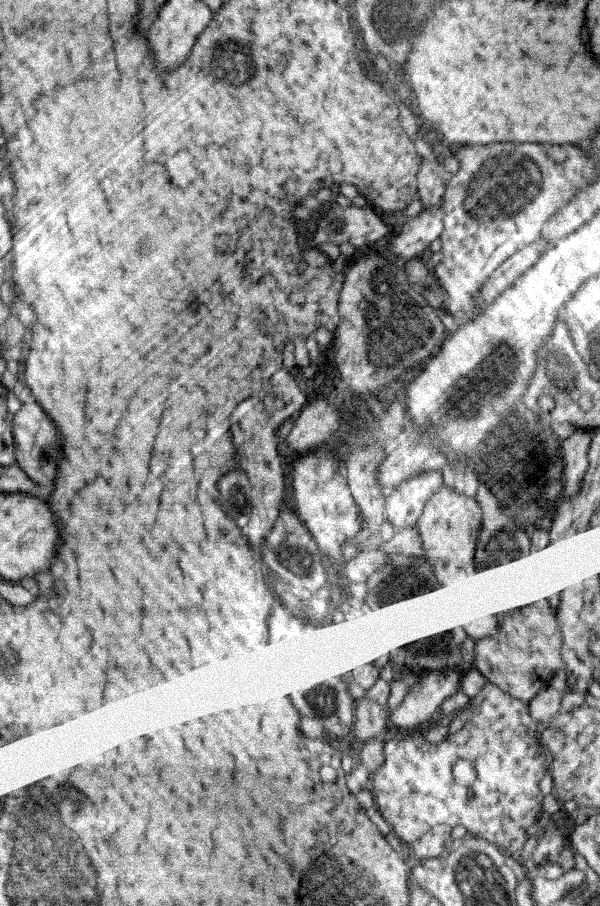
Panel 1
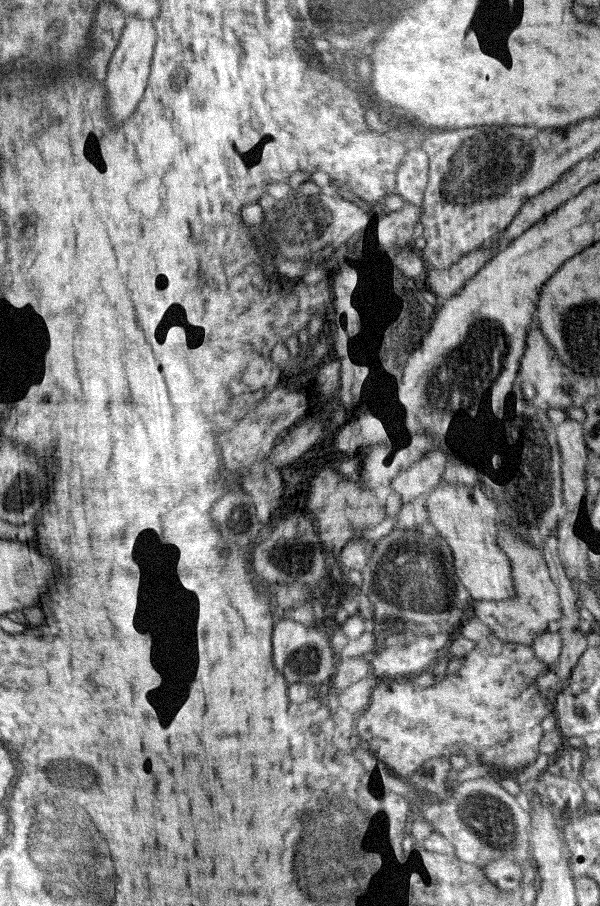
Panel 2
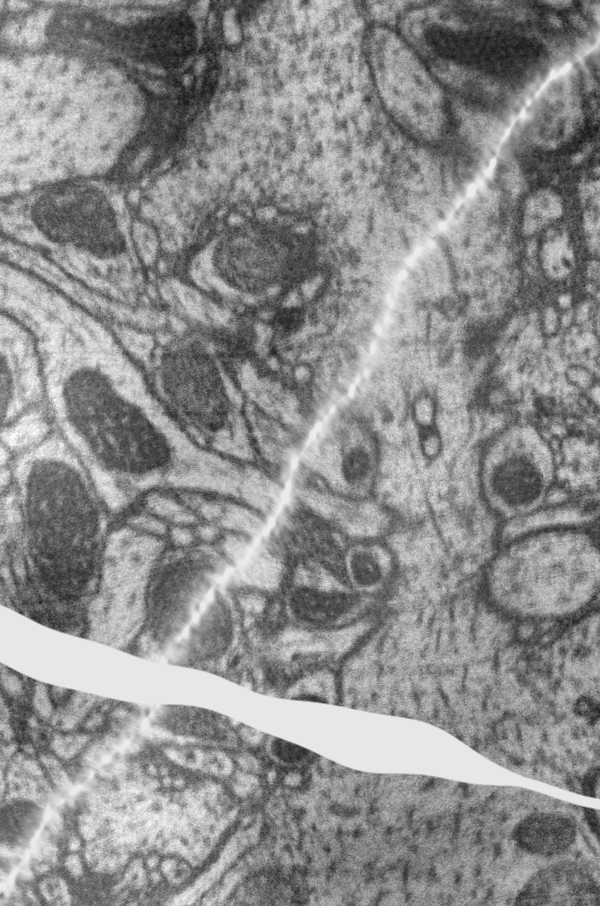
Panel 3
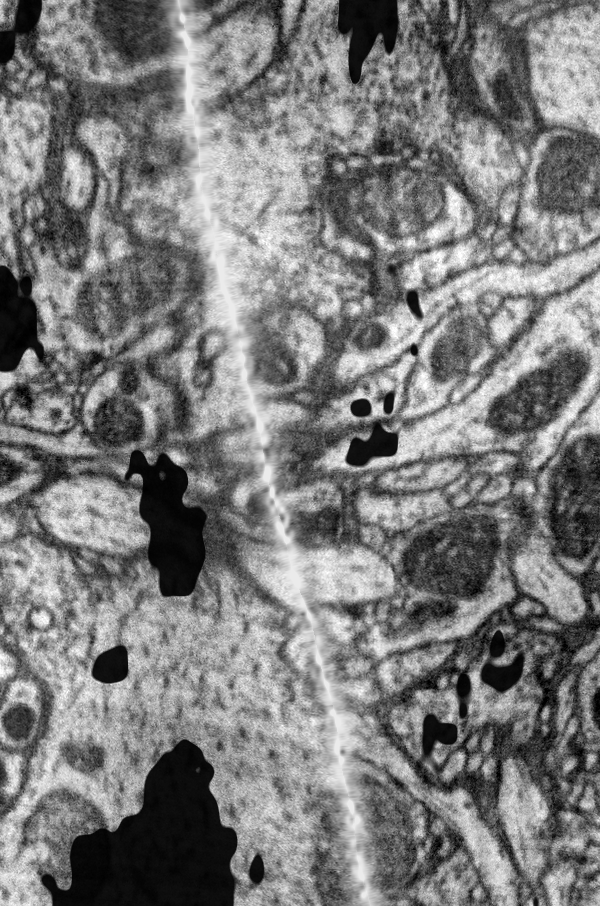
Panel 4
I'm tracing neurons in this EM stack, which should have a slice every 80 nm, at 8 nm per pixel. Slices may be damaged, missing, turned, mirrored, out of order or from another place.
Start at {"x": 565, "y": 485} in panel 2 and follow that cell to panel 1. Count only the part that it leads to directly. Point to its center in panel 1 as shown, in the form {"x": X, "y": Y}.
{"x": 576, "y": 448}

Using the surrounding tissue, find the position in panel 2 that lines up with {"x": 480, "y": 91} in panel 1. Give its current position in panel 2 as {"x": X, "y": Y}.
{"x": 458, "y": 78}

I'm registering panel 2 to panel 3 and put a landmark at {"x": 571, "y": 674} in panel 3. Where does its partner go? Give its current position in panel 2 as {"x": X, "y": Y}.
{"x": 7, "y": 657}

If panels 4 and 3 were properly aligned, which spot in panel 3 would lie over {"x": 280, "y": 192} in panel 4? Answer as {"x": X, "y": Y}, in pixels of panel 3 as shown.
{"x": 373, "y": 246}

